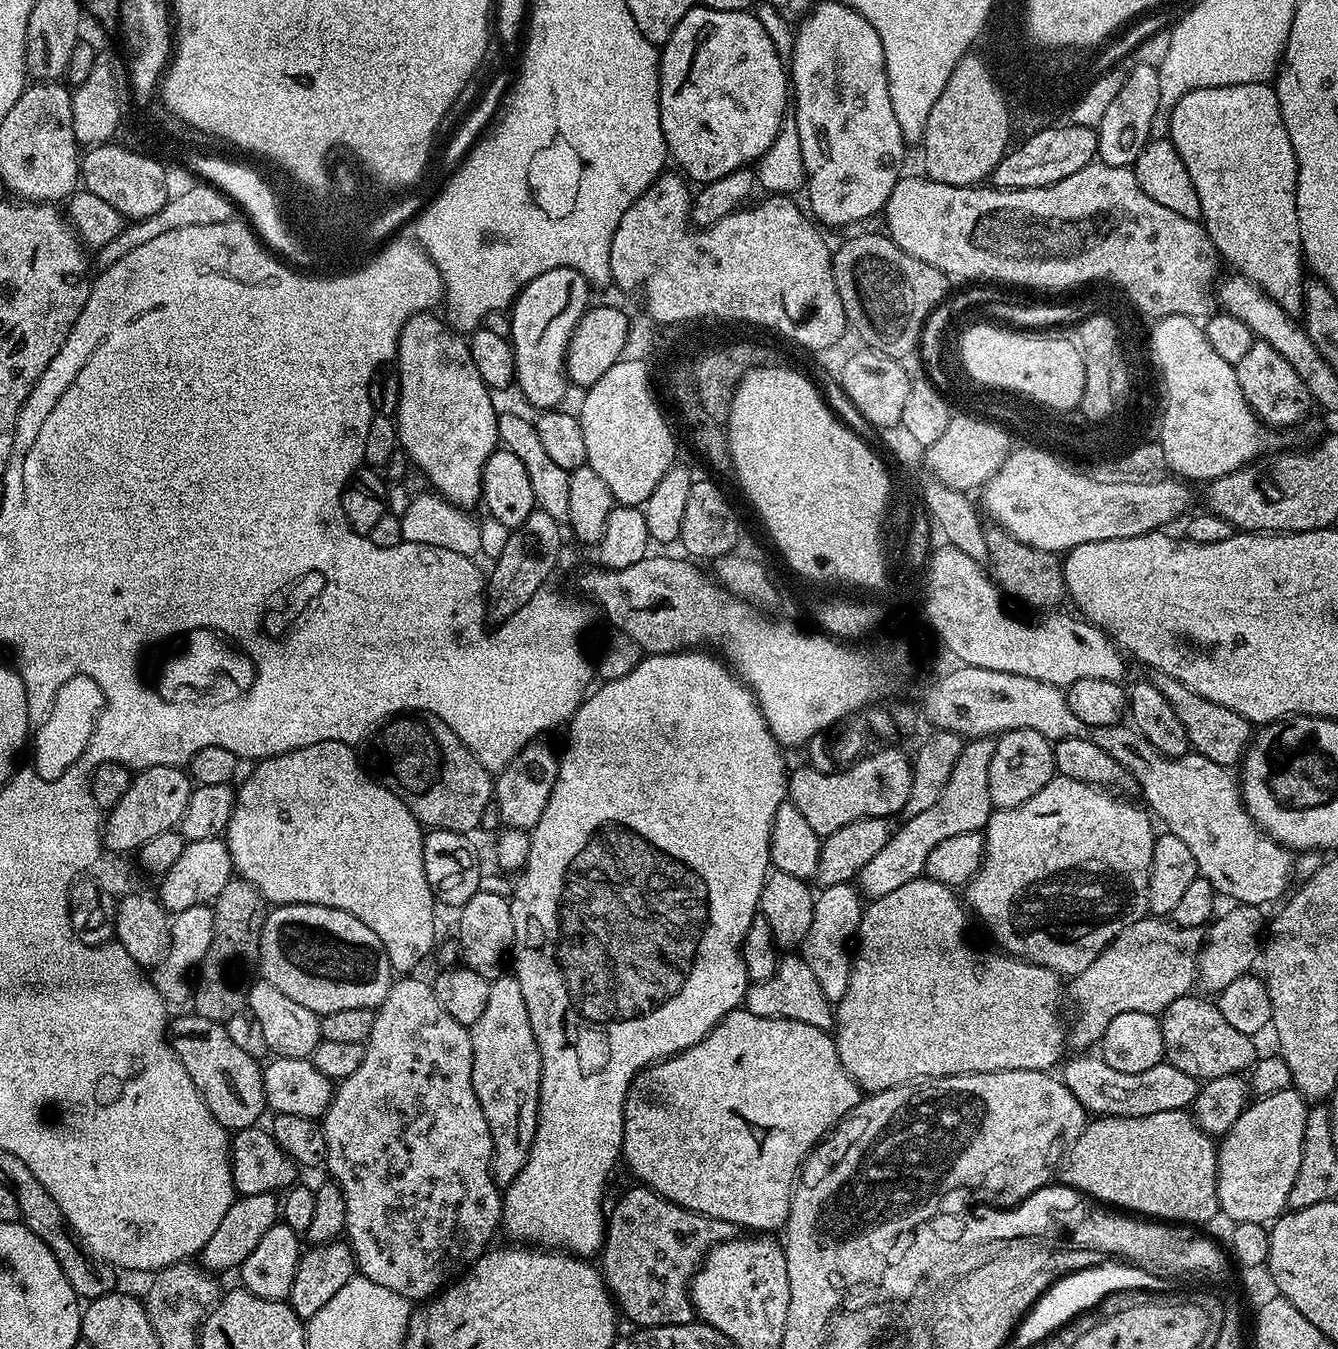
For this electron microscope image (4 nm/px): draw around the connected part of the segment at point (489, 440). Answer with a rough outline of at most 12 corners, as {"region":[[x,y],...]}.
{"region":[[432,312],[402,326],[399,447],[472,510],[498,407],[468,340]]}

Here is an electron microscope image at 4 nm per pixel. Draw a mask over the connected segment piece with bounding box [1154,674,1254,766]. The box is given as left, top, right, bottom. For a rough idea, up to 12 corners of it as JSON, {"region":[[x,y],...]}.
{"region":[[1160,674],[1197,754],[1239,765],[1254,731],[1249,720]]}

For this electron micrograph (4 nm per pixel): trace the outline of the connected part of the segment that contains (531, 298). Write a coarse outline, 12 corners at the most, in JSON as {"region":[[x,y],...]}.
{"region":[[578,270],[538,274],[512,303],[514,384],[536,410],[570,388],[590,307]]}

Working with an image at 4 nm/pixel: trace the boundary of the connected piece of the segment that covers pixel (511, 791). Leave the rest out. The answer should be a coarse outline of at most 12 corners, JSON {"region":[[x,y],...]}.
{"region":[[527,744],[495,773],[508,828],[535,828],[550,802],[557,749]]}

